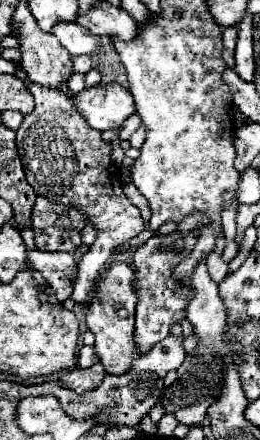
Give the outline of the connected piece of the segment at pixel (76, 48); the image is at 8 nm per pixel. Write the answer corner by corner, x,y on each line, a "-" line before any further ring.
59,22
51,32
59,38
61,46
67,48
73,58
81,54
93,54
93,50
97,48
97,38
75,22

